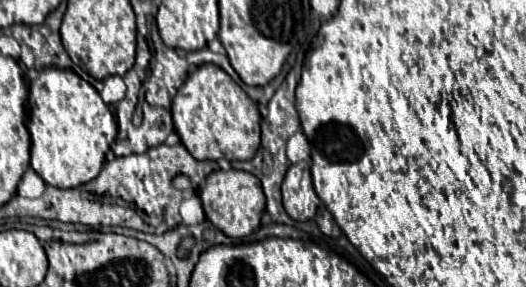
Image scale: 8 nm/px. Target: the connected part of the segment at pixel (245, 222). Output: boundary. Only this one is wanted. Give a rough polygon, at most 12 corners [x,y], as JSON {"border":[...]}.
{"border":[[213,171],[199,187],[207,219],[251,235],[265,211],[247,171]]}

